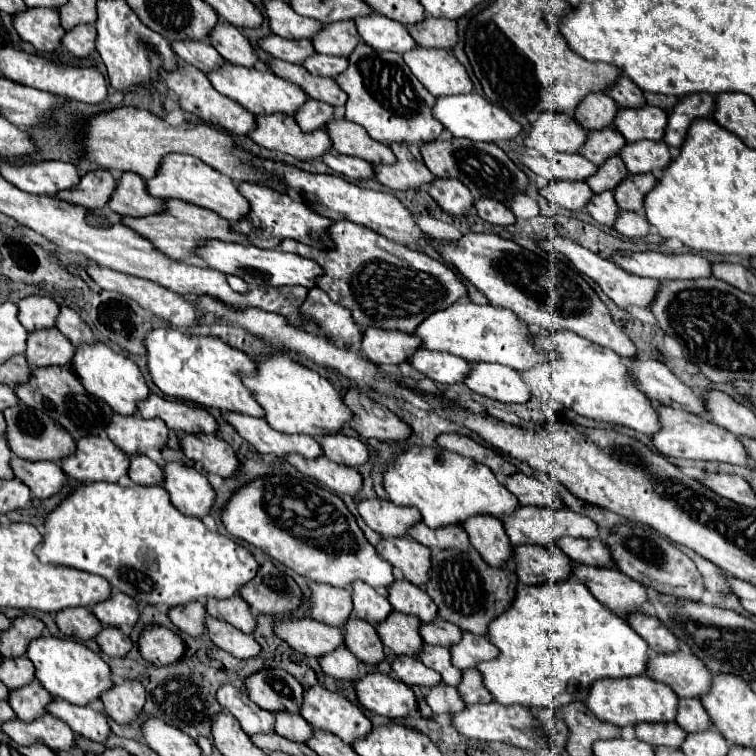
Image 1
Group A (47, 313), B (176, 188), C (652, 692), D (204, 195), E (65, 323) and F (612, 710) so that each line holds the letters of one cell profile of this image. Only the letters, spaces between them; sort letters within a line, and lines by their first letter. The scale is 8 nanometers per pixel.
A
B D
C F
E

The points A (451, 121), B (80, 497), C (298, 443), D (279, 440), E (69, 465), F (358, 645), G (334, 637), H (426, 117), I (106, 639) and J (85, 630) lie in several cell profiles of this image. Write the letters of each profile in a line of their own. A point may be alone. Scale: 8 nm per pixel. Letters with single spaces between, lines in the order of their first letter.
A
B
C D
E
F
G
H
I
J

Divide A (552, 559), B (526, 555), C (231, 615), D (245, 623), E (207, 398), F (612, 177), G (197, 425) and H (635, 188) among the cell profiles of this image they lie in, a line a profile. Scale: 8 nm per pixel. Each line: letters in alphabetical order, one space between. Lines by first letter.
A B
C D
E
F
G
H

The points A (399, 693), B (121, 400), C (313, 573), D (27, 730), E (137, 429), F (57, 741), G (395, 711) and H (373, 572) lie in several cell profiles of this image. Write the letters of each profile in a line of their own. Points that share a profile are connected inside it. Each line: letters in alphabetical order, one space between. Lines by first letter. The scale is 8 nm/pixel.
A G
B
C H
D F
E

